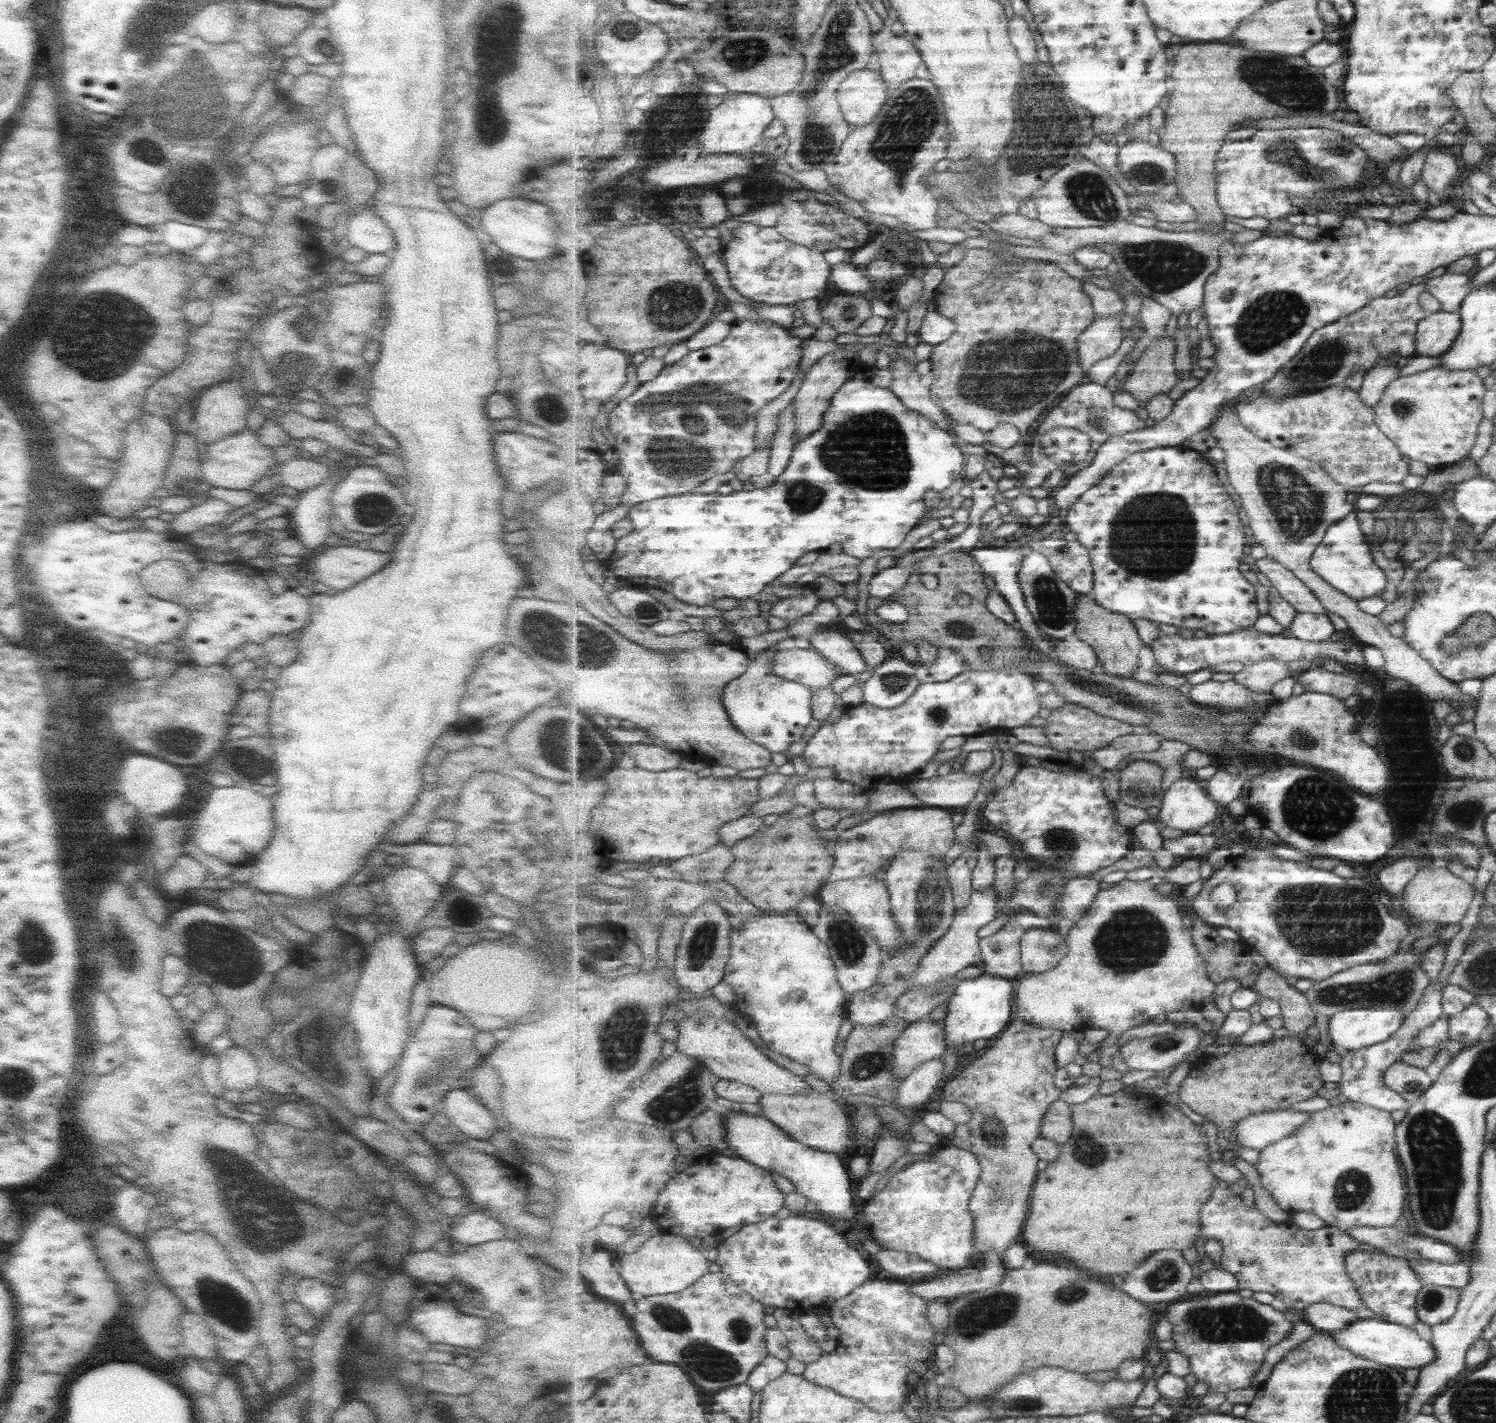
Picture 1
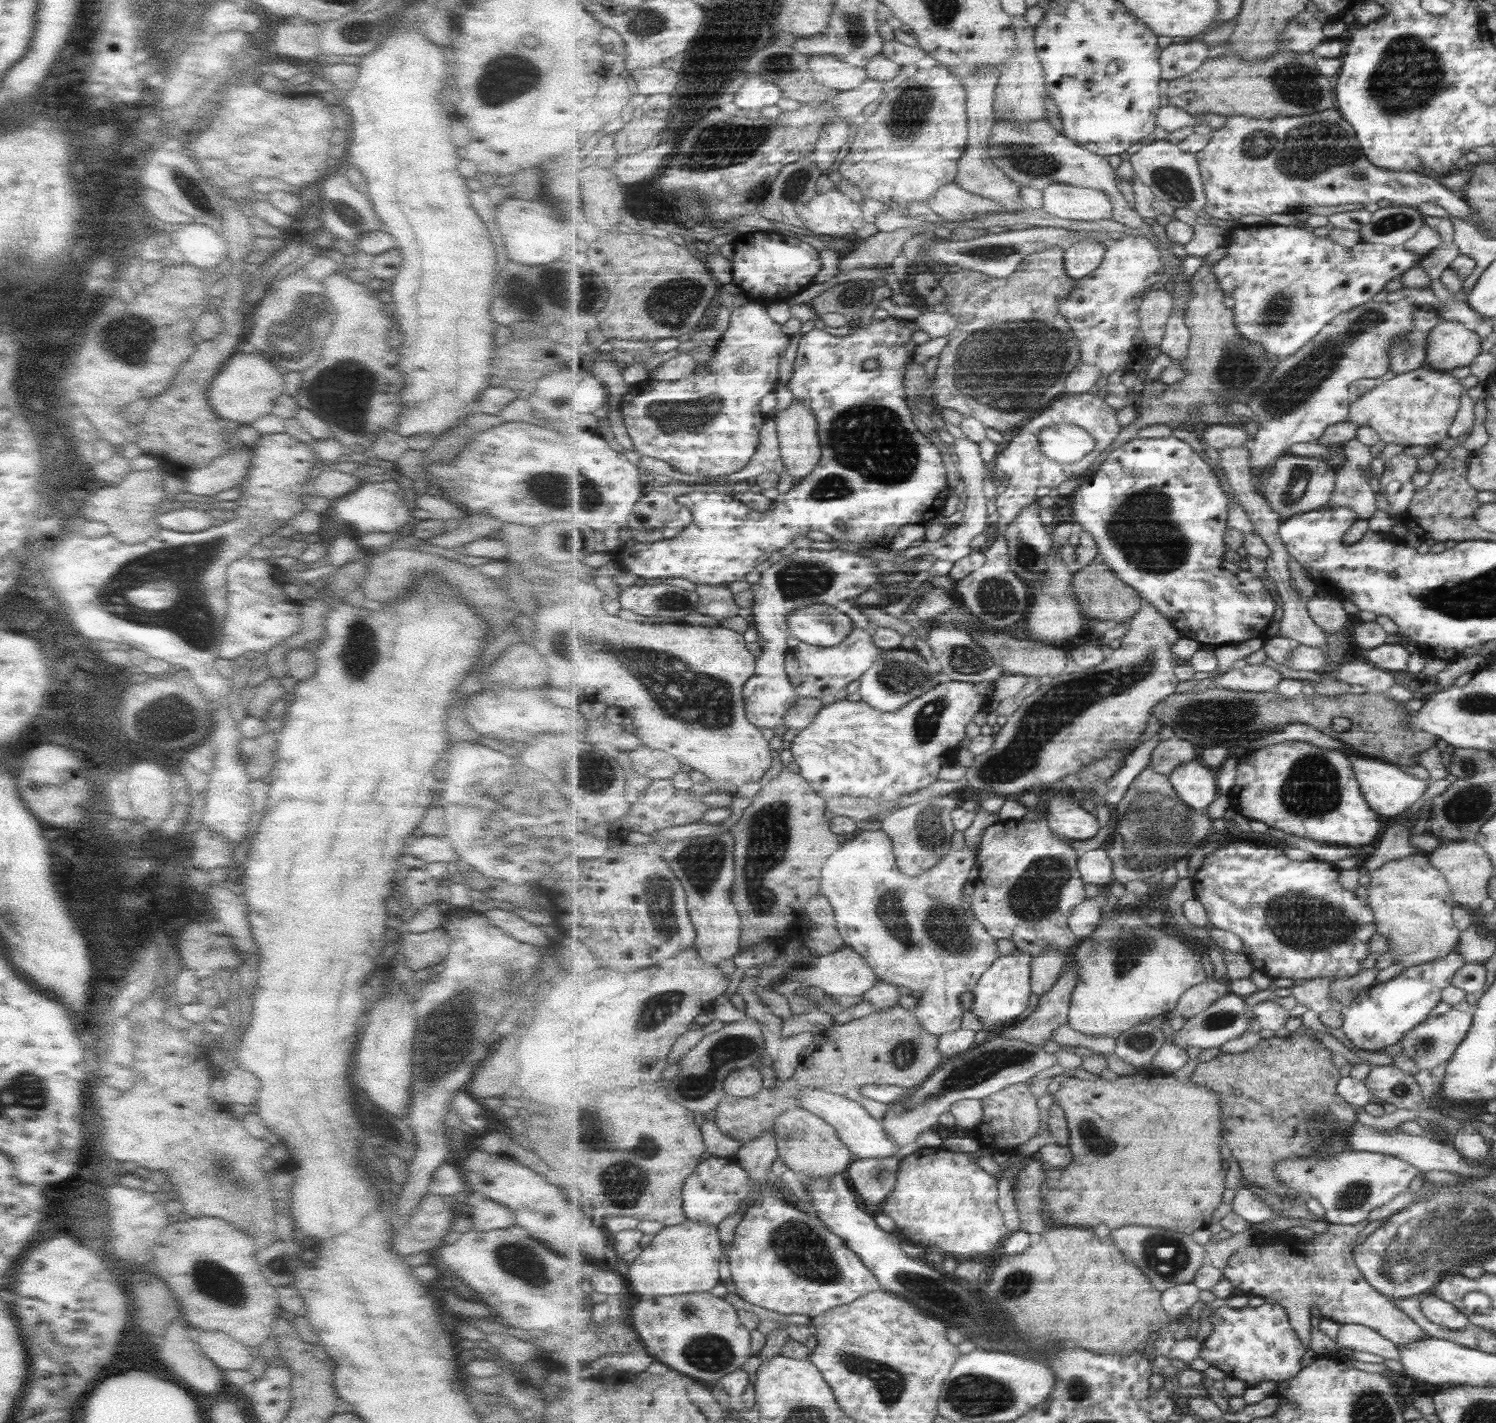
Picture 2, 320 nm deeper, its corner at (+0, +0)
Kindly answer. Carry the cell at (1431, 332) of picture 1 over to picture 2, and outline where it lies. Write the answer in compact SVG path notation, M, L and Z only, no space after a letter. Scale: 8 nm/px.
M1445 321L1428 338L1428 367L1447 371L1470 366L1479 354L1479 338L1463 323Z

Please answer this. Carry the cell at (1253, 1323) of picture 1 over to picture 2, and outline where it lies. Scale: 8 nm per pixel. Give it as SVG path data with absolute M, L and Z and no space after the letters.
M1266 1302L1258 1307L1247 1305L1238 1309L1225 1305L1215 1309L1209 1321L1213 1329L1211 1334L1203 1340L1200 1357L1211 1366L1222 1370L1227 1376L1243 1379L1243 1382L1246 1382L1248 1386L1253 1386L1265 1381L1279 1383L1282 1380L1290 1380L1304 1369L1301 1360L1309 1348L1299 1338L1283 1305Z

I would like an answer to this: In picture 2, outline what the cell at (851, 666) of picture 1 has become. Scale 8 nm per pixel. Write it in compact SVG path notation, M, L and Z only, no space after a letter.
M827 603L795 609L788 618L788 625L795 639L819 647L839 646L854 631L851 618Z

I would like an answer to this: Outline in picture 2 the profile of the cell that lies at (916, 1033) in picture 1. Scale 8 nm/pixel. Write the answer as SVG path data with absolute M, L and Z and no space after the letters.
M881 828L879 830L863 832L863 834L851 838L827 859L826 866L822 870L821 895L826 896L833 905L836 914L836 927L840 935L845 939L846 944L866 958L867 963L874 969L875 975L877 975L880 981L895 984L897 987L909 988L913 994L918 994L919 1002L917 1002L917 1008L913 1009L915 1010L915 1017L917 1017L919 1024L921 1024L921 1027L926 1032L933 1034L933 1036L939 1036L940 1038L947 1034L947 1032L954 1032L955 1030L961 1029L963 1014L965 1014L963 1004L961 1004L961 996L965 992L973 994L983 974L1000 957L998 940L994 936L991 936L985 925L975 916L972 897L966 893L966 885L969 881L967 878L971 874L971 868L975 866L976 856L976 851L969 849L952 850L943 856L940 862L933 868L930 868L929 871L917 876L911 876L904 873L898 867L897 858L894 853L894 842Z

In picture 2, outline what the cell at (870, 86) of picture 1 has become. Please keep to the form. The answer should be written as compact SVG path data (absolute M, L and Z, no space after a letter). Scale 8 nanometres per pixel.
M813 56L808 60L808 65L815 76L814 80L837 90L853 90L861 86L863 80L869 79L866 68L835 60L831 56Z

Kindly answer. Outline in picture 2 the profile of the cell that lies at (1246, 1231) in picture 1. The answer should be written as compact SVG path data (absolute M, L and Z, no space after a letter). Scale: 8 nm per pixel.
M1367 1220L1354 1225L1332 1224L1327 1232L1314 1240L1285 1244L1261 1244L1238 1251L1222 1270L1234 1287L1248 1296L1263 1296L1269 1303L1283 1305L1293 1328L1303 1344L1311 1346L1313 1307L1320 1308L1320 1317L1332 1318L1341 1324L1363 1324L1391 1339L1398 1347L1419 1342L1428 1336L1390 1297L1370 1283L1354 1260L1354 1240L1367 1228Z

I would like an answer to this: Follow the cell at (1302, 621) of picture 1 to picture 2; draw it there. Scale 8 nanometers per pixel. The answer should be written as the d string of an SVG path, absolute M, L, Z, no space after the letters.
M1315 596L1307 605L1312 620L1326 634L1335 634L1349 624L1349 614L1345 612L1343 602L1339 598Z

